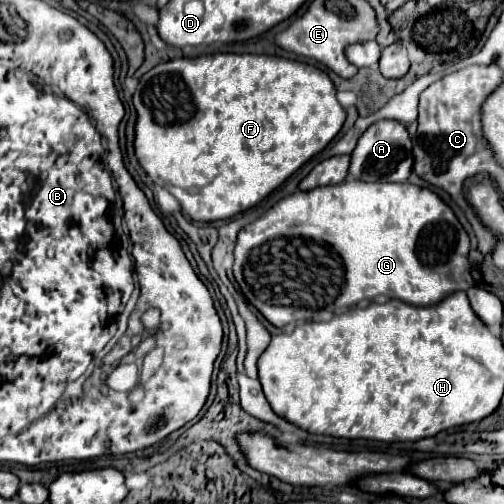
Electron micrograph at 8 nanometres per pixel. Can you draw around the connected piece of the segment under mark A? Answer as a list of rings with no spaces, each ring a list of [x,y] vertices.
[[[382,119],[372,123],[358,139],[356,149],[350,155],[350,175],[362,181],[388,181],[404,183],[412,173],[412,141],[406,127],[394,119]]]

